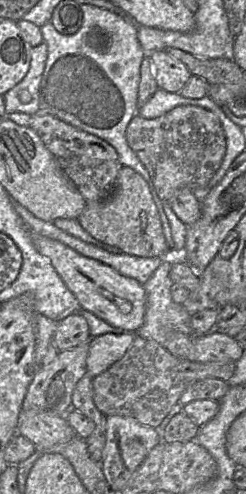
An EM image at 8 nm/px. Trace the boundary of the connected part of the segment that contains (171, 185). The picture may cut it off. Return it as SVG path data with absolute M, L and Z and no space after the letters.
M196 105L177 106L154 119L146 119L137 113L127 126L126 139L148 171L161 201L169 201L181 188L195 190L206 186L226 152L221 121L213 112Z

